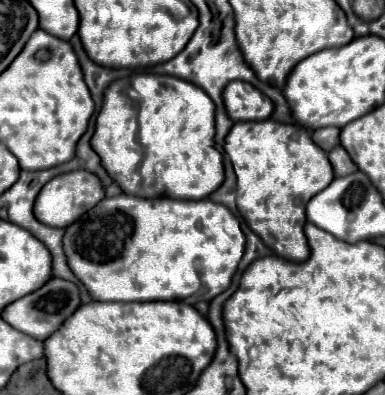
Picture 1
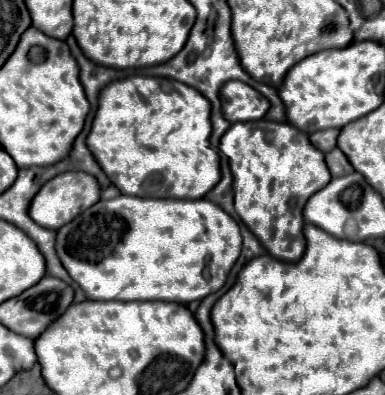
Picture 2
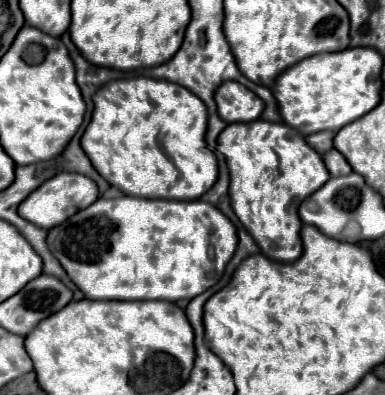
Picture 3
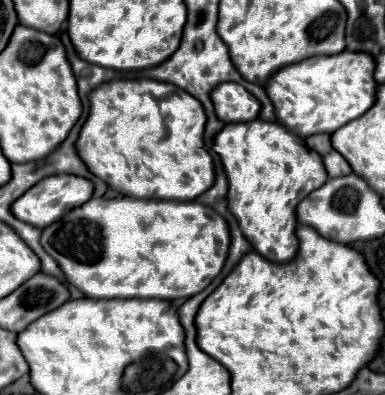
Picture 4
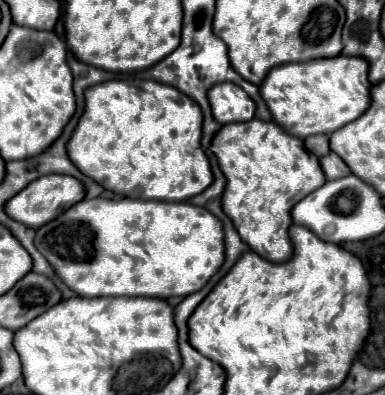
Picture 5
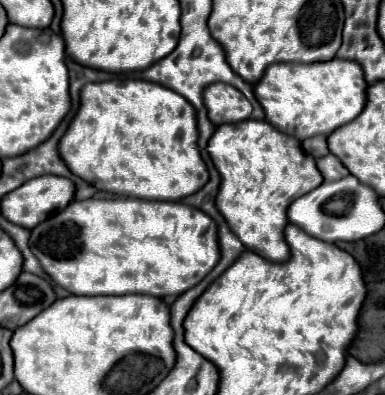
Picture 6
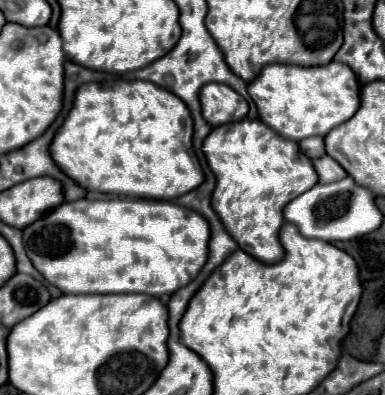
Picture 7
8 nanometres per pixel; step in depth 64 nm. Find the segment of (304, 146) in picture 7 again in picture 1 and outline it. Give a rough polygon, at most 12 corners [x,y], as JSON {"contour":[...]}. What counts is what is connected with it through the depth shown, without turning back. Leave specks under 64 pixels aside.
{"contour":[[340,128],[314,130],[312,140],[326,152],[340,144]]}

